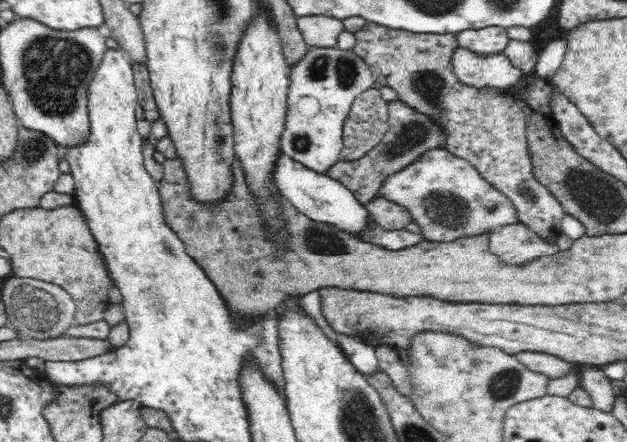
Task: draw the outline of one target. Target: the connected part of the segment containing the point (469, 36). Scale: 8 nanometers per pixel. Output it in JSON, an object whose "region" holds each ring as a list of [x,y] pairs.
{"region":[[[487,26],[479,30],[462,30],[456,34],[459,47],[481,56],[503,53],[510,40],[505,30],[498,26]]]}

